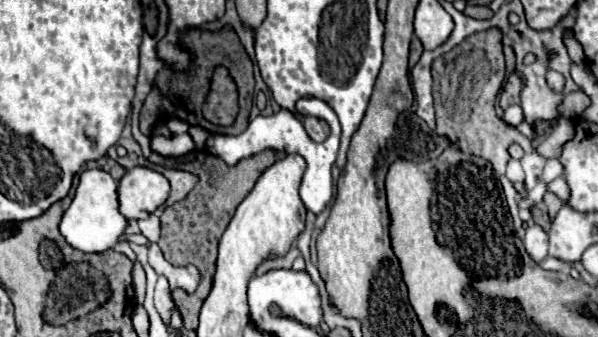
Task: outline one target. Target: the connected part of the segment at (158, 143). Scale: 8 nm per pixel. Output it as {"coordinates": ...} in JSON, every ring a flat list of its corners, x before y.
{"coordinates":[[168,121,166,125,168,125,170,135,168,137,166,135,154,135,152,137,152,149,154,151,158,151,164,157,180,157,180,155,186,155,186,153,196,149,196,143,188,133,186,123]]}

